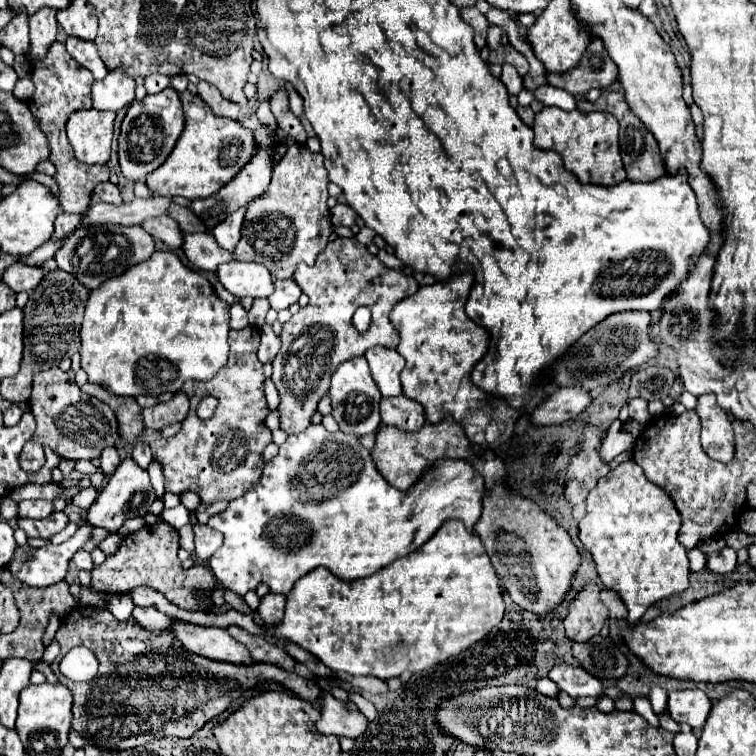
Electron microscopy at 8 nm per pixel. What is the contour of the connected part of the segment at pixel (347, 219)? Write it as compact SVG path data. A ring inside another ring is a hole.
M337 203L333 209L331 209L331 223L333 225L345 225L345 227L351 227L355 223L355 211L345 205L345 203Z

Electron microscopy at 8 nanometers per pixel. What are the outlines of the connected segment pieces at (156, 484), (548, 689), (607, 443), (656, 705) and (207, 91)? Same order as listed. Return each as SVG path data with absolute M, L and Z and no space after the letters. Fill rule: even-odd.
M153 459L153 461L149 463L147 471L149 471L149 477L151 477L151 485L153 485L153 489L155 489L157 497L161 499L163 493L165 493L165 489L163 489L165 483L163 483L163 469L161 469L161 463L157 463L157 459Z
M541 677L541 679L537 681L537 691L543 693L543 695L547 695L547 697L557 697L557 693L559 693L557 685L555 685L549 677Z
M615 419L613 425L609 427L609 435L605 437L603 447L601 447L601 455L605 461L611 461L615 455L633 449L633 441L635 441L633 435L623 431L621 427L623 427L623 423L619 419Z
M653 687L651 689L651 705L655 713L661 713L667 709L667 691L661 687Z
M199 81L199 97L215 111L215 115L223 115L223 117L229 117L229 119L237 119L239 115L239 105L225 99L217 87L213 87L211 83L207 81Z

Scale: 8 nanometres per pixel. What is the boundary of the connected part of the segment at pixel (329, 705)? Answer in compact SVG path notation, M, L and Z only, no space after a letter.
M323 691L319 697L319 705L321 717L315 723L319 733L333 733L337 737L359 737L367 729L369 721L353 701L337 701L331 693Z

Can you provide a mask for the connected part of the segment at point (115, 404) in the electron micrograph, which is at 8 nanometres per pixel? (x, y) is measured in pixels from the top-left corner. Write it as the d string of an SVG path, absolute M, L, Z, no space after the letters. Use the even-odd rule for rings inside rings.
M85 383L81 387L81 391L97 397L103 403L107 403L115 411L115 415L119 419L121 437L127 439L127 441L137 441L139 433L143 431L143 421L141 421L141 407L137 405L135 399L113 395L105 387L99 387L99 385L93 385L93 383Z

